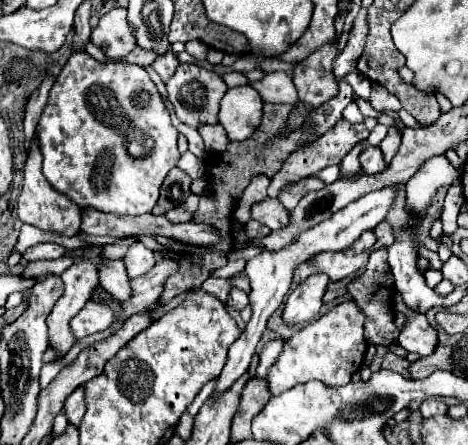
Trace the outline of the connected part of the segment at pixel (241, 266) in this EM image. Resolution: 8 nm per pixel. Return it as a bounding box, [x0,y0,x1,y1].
[211,258,247,278]

